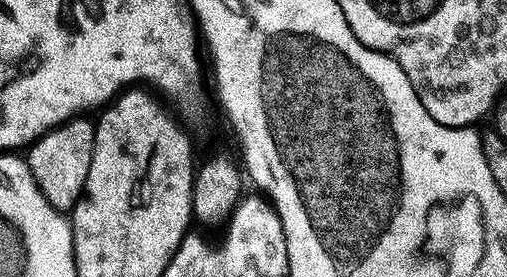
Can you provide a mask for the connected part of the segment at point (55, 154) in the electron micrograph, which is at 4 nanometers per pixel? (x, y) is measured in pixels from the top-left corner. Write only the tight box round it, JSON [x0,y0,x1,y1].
[25,119,95,211]

